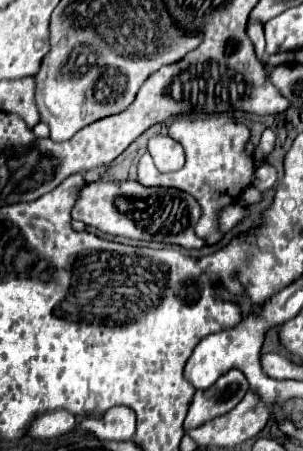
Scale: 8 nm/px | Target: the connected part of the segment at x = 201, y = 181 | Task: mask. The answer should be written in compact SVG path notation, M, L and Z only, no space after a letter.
M196 113L174 121L168 135L176 139L186 153L186 165L176 173L160 173L154 167L150 155L142 155L138 163L138 181L146 187L176 187L198 199L202 205L202 219L198 221L198 235L206 239L206 243L220 241L222 233L216 229L216 215L222 207L230 205L244 187L252 183L254 161L244 153L244 145L250 139L250 131L244 123L232 121L228 113Z

